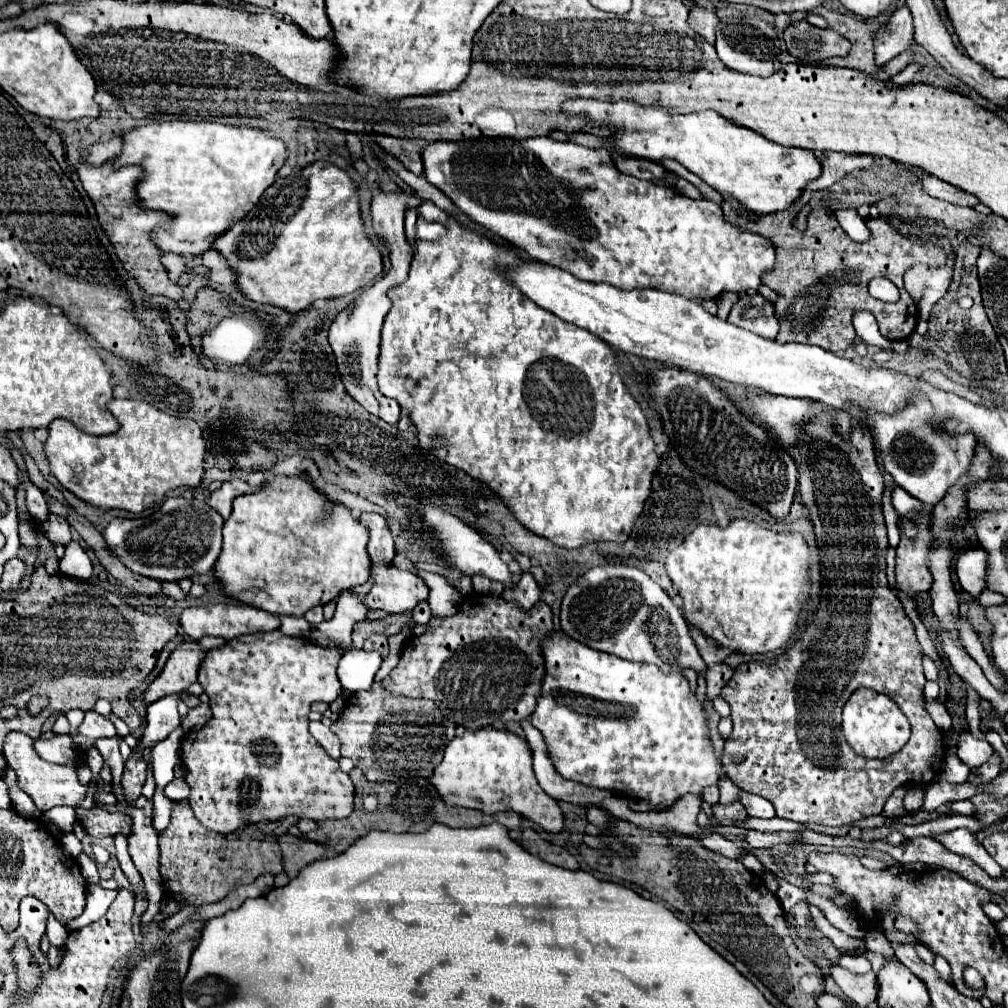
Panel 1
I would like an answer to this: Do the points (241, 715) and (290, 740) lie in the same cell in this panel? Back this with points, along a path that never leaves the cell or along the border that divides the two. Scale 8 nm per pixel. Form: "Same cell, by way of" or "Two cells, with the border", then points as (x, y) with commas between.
Same cell, by way of (260, 733)

